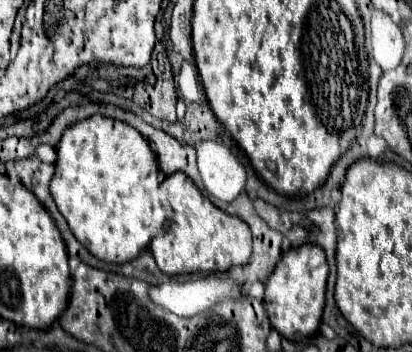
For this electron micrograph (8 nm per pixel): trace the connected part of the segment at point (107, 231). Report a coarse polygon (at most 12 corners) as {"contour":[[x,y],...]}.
{"contour":[[92,115],[58,147],[50,193],[74,237],[126,263],[166,229],[158,165]]}

